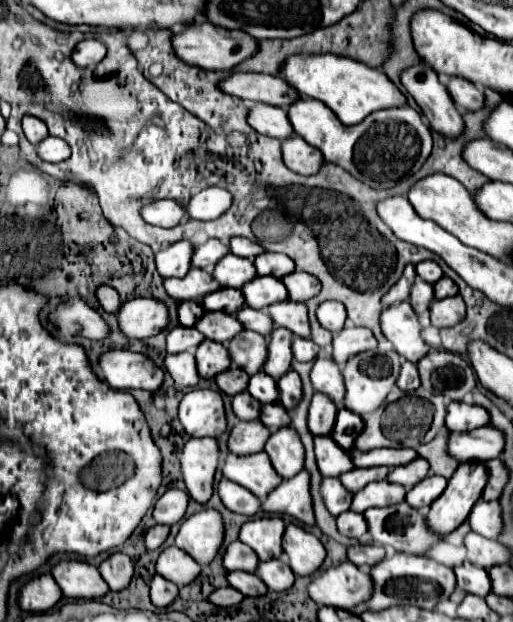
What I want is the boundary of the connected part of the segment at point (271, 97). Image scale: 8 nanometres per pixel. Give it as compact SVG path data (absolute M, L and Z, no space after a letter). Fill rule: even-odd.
M232 72L230 76L218 82L218 88L224 94L250 100L250 102L264 102L270 106L284 106L288 108L300 96L284 82L280 76L270 74L248 74L248 72Z

